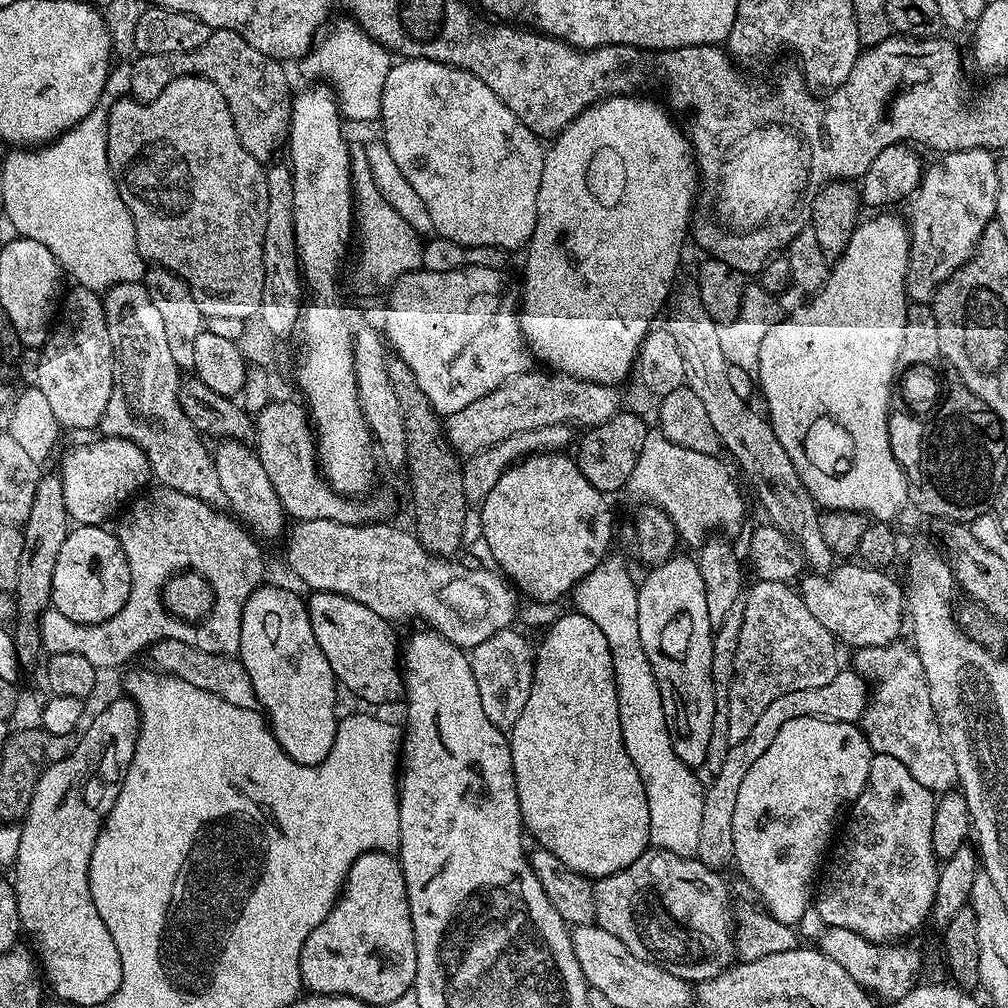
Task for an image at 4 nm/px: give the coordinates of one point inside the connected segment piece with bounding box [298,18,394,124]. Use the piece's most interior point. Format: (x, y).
(353, 65)

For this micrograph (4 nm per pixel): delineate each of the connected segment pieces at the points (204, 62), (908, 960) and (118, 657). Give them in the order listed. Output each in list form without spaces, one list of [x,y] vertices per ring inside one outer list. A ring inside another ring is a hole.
[[[218,28],[209,31],[206,42],[202,42],[198,50],[178,54],[137,55],[135,59],[131,61],[131,99],[149,104],[180,76],[201,76],[222,90],[222,98],[226,98],[226,106],[230,106],[230,114],[234,118],[234,130],[238,130],[242,146],[255,160],[271,161],[271,156],[287,145],[288,131],[292,125],[294,88],[288,85],[285,65],[254,50],[246,38]]]
[[[825,927],[820,936],[818,947],[826,953],[854,982],[858,982],[864,991],[871,994],[877,1001],[891,1002],[906,998],[910,989],[917,987],[916,975],[920,972],[920,952],[912,942],[885,942],[876,944],[867,940],[853,930]]]
[[[156,486],[153,492],[145,491],[137,495],[119,513],[114,524],[114,531],[122,550],[126,554],[126,562],[130,566],[130,598],[126,598],[126,606],[118,610],[108,620],[97,624],[79,624],[54,607],[40,617],[40,642],[43,651],[48,654],[82,654],[86,662],[90,662],[97,670],[116,668],[127,660],[132,660],[140,651],[151,649],[160,640],[177,640],[186,642],[186,646],[194,646],[203,652],[213,652],[219,656],[232,654],[240,646],[240,627],[242,626],[242,610],[254,590],[265,583],[264,556],[253,535],[231,515],[223,516],[213,505],[202,502],[190,494],[182,494],[173,488]],[[182,572],[197,572],[204,578],[212,591],[212,601],[206,618],[199,622],[177,620],[164,607],[164,587],[173,583],[175,577]]]

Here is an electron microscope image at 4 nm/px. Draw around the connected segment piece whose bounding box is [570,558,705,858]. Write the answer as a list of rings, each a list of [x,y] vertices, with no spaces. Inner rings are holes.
[[[605,559],[593,572],[586,574],[586,578],[582,578],[571,593],[570,600],[576,603],[573,604],[575,611],[590,618],[590,622],[606,634],[606,642],[610,646],[622,738],[626,754],[630,754],[630,762],[634,762],[646,786],[646,802],[650,806],[648,843],[663,852],[692,858],[698,850],[705,785],[700,784],[697,773],[684,764],[678,754],[674,754],[658,682],[638,638],[638,584],[635,579],[632,581],[622,561],[612,559]]]

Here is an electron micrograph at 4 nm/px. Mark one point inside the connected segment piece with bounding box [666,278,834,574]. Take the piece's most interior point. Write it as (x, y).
(749, 438)

